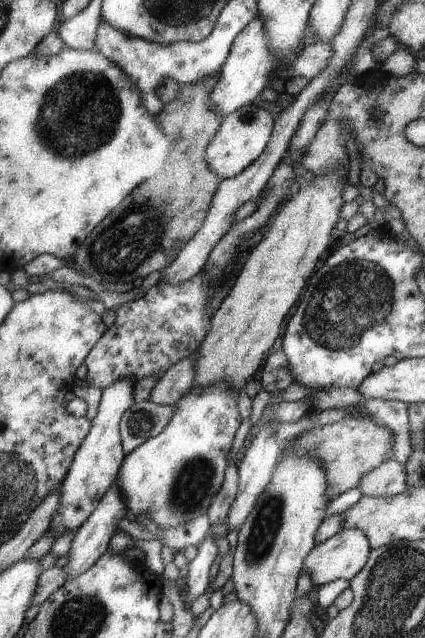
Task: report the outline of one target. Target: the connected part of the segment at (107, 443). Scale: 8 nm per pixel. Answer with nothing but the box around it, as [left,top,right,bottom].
[48,379,134,539]

